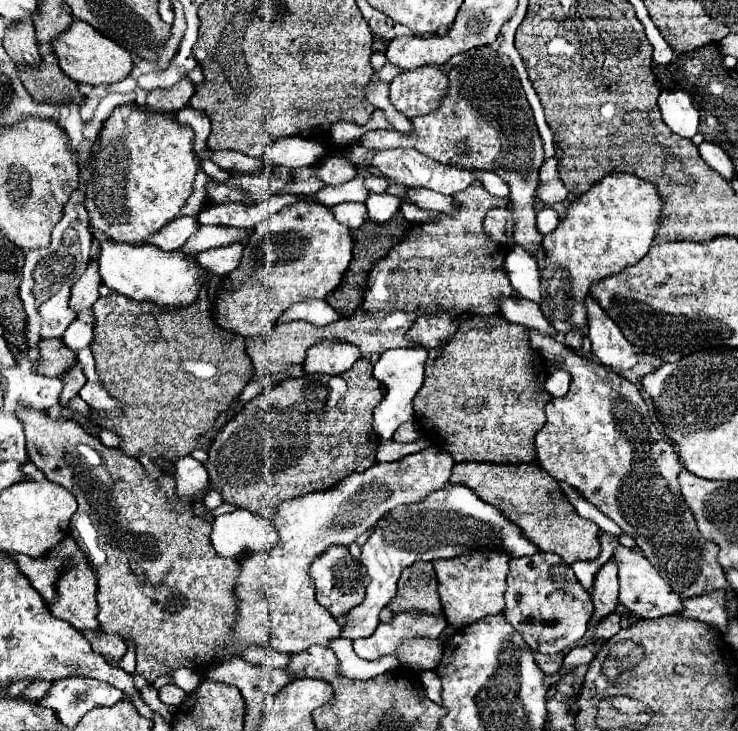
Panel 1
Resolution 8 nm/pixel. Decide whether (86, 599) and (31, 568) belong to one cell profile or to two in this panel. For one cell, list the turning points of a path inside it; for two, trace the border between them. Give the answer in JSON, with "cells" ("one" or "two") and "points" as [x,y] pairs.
{"cells":"two","points":[[44,556],[48,559],[61,559],[63,561],[61,577],[56,581],[57,599],[47,604]]}

